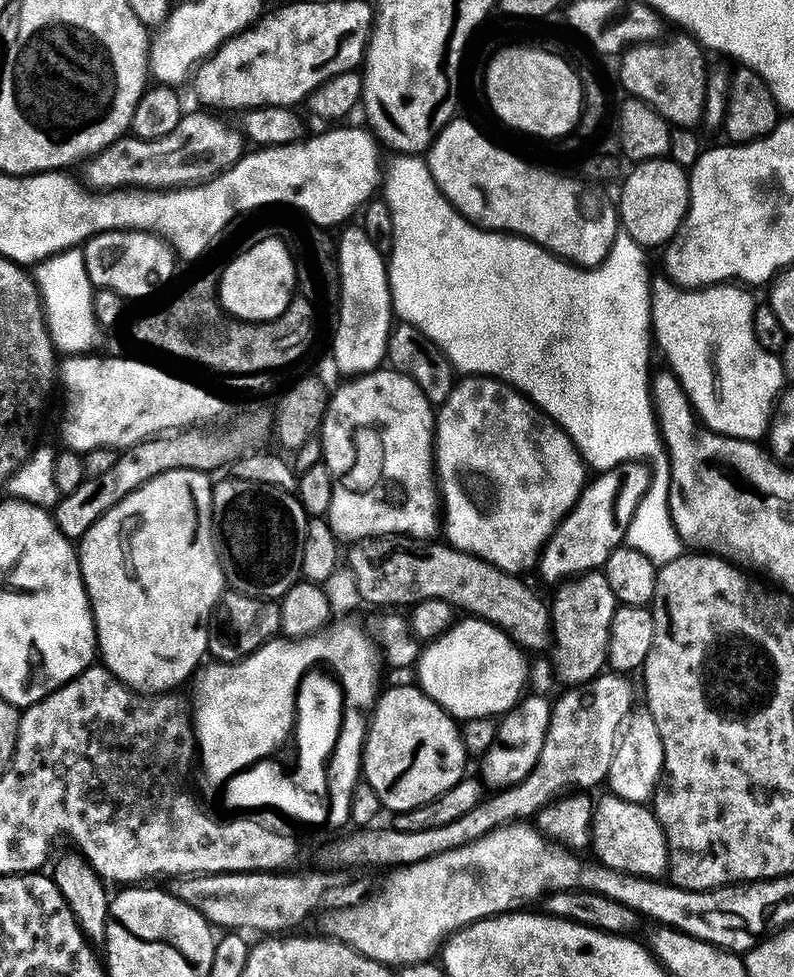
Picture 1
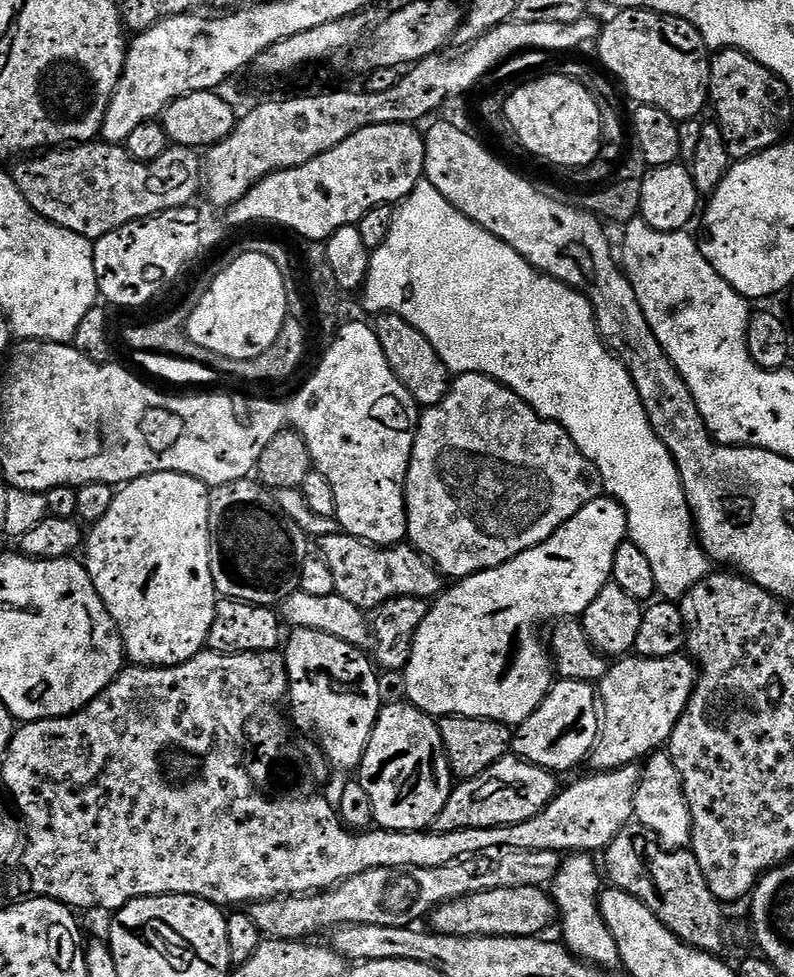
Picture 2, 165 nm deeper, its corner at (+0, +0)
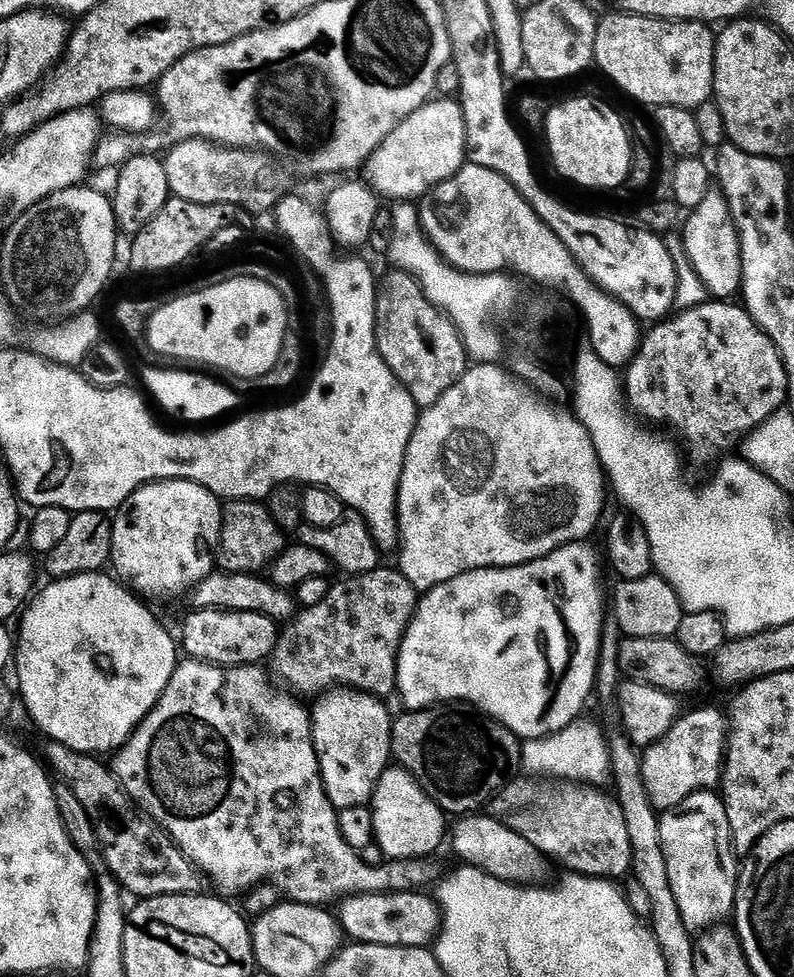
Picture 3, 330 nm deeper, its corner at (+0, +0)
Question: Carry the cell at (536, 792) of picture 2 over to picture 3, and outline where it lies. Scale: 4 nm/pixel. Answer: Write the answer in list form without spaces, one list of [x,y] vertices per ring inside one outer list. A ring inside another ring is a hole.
[[[519,777],[509,781],[506,792],[495,797],[488,808],[489,815],[499,818],[508,828],[526,838],[546,858],[556,858],[569,873],[619,880],[633,871],[633,846],[630,843],[629,824],[619,799],[584,782]]]

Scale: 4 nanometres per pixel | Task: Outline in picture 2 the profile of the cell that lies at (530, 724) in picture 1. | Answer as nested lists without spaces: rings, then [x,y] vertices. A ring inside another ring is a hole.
[[[560,678],[553,683],[539,710],[515,729],[510,748],[513,755],[523,760],[562,774],[587,761],[596,746],[599,721],[595,685],[591,681]],[[576,731],[578,734],[572,734]]]

